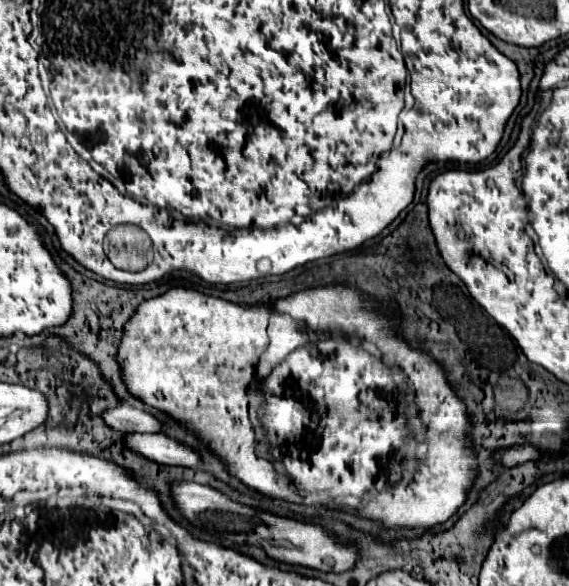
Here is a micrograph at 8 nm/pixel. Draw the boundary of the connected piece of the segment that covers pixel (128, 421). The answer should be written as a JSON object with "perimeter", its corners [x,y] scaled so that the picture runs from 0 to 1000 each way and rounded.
{"perimeter":[[[209,691],[185,701],[185,722],[199,725],[206,735],[216,739],[286,739],[290,732],[290,722],[283,715],[227,691]]]}

